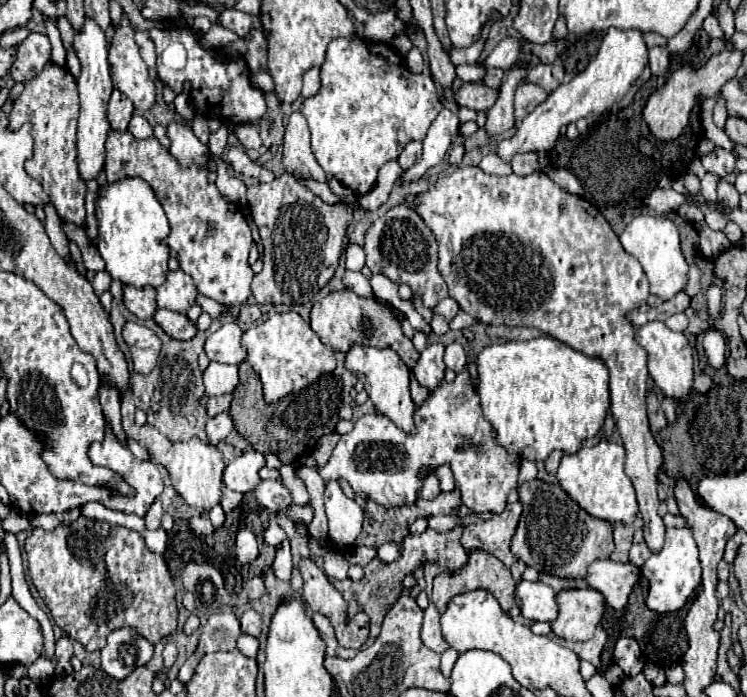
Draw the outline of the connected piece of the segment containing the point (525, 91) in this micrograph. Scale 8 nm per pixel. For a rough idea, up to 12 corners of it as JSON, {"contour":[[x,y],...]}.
{"contour":[[535,83],[515,91],[515,123],[519,125],[547,93]]}

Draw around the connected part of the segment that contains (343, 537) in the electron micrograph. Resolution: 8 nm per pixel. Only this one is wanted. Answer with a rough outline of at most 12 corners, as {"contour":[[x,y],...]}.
{"contour":[[337,481],[325,485],[329,539],[353,547],[363,509]]}

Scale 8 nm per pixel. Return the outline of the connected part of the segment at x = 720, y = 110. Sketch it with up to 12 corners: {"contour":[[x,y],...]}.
{"contour":[[717,97],[713,115],[715,125],[719,129],[725,127],[727,109],[725,101]]}

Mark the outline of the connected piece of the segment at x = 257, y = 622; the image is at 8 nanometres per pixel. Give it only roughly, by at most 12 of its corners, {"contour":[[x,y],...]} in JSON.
{"contour":[[249,609],[241,615],[243,633],[261,635],[261,615]]}

